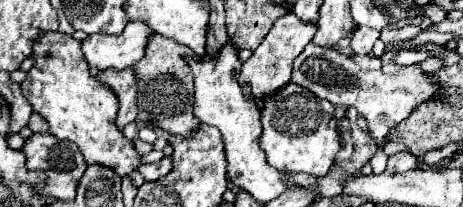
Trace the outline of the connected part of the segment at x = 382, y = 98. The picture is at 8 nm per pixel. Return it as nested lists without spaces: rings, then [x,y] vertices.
[[[308,43],[306,49],[296,57],[292,69],[292,81],[334,105],[344,105],[344,107],[354,105],[358,113],[368,119],[370,133],[378,143],[384,143],[390,127],[406,119],[416,105],[438,95],[438,85],[434,85],[432,79],[420,69],[408,67],[398,75],[384,75],[382,71],[362,71],[346,55],[334,49],[318,47],[314,43]]]

